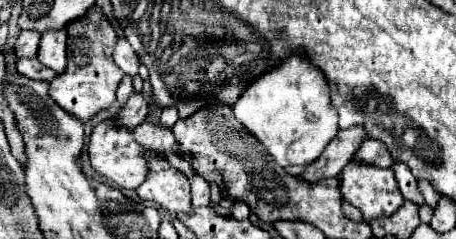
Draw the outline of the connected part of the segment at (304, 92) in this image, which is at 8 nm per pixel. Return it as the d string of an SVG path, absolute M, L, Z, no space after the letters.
M298 53L282 61L272 71L260 75L238 99L234 117L282 167L308 165L316 161L338 133L338 113L330 103L326 77Z

